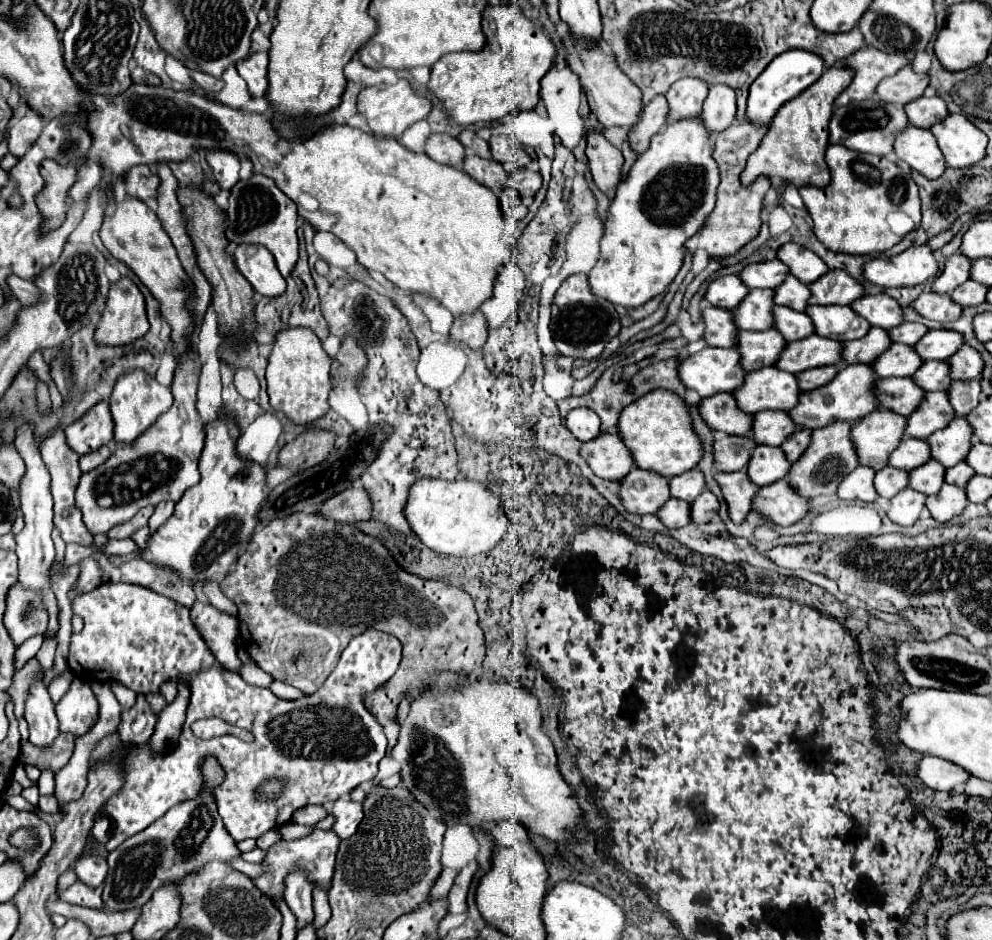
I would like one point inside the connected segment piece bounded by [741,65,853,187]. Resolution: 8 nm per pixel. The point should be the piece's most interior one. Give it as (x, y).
(794, 148)

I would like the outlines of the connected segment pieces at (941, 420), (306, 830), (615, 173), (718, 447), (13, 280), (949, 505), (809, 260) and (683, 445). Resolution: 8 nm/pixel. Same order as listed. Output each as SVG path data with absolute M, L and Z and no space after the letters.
M945 391L925 393L917 409L907 417L905 433L915 439L925 439L931 431L939 431L947 427L953 419L953 407L949 407L949 399L945 399Z
M289 822L286 825L282 825L279 828L279 831L281 833L282 839L285 840L293 840L293 839L299 839L299 837L305 837L313 831L312 827L308 826L302 826L295 824L293 822Z
M589 131L587 135L587 159L595 185L609 197L615 197L615 187L621 181L623 155L601 133Z
M715 433L713 443L713 465L717 471L737 471L743 469L749 461L749 455L753 451L755 443L749 443L747 437L733 437L733 435L721 435Z
M7 277L7 287L13 299L17 299L21 305L25 303L33 303L33 299L37 299L37 287L33 287L31 281L23 281L19 277Z
M945 483L937 495L931 495L925 499L925 507L929 509L931 517L937 523L951 521L955 515L959 515L965 509L967 503L969 501L967 501L965 491L949 485L949 483Z
M797 243L781 245L777 251L777 259L783 261L789 267L789 273L805 285L811 285L821 275L825 275L825 271L829 271L823 259L819 259L811 249L805 249Z
M651 391L625 407L617 421L619 435L633 455L635 467L657 473L661 477L675 477L693 469L703 453L697 433L691 427L689 409L671 391Z

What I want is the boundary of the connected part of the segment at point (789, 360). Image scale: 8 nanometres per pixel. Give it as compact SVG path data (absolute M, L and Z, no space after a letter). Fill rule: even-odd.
M809 335L805 339L787 343L775 367L787 373L797 373L837 363L841 363L841 343L833 339L821 339L819 335Z

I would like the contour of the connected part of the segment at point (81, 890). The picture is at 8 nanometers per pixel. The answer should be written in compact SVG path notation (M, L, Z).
M73 885L69 887L65 893L61 893L61 897L73 905L81 905L81 907L89 907L89 909L105 909L103 899L101 899L103 887L89 887L89 885Z

